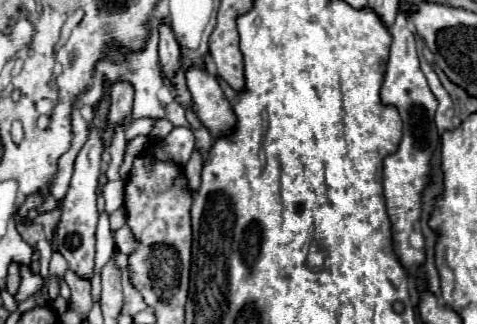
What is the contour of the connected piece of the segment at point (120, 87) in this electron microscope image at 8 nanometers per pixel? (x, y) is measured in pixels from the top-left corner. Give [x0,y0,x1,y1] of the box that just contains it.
[105,82,133,144]

